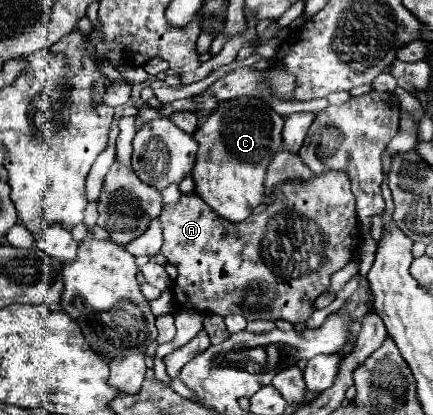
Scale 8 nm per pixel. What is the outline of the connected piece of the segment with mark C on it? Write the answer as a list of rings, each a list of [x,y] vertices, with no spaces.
[[[227,100],[221,102],[219,108],[201,120],[193,138],[199,142],[197,160],[193,166],[195,178],[195,192],[225,220],[229,222],[243,222],[251,216],[253,208],[257,208],[265,200],[265,176],[271,158],[281,150],[281,130],[283,130],[283,116],[279,116],[271,106],[257,104],[251,100]]]

